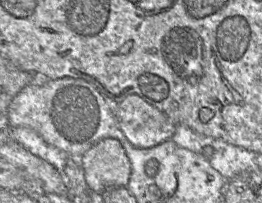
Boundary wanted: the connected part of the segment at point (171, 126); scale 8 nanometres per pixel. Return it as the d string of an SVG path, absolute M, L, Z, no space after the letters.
M129 94L113 105L118 127L137 148L151 148L171 140L176 125L159 109L137 94Z

